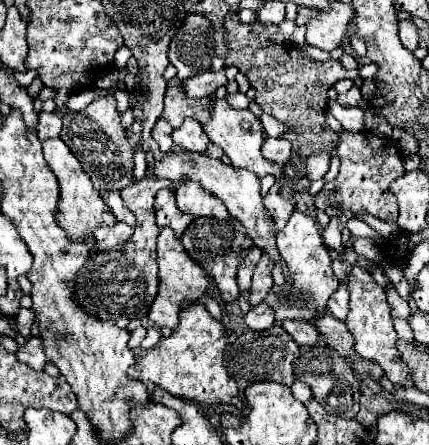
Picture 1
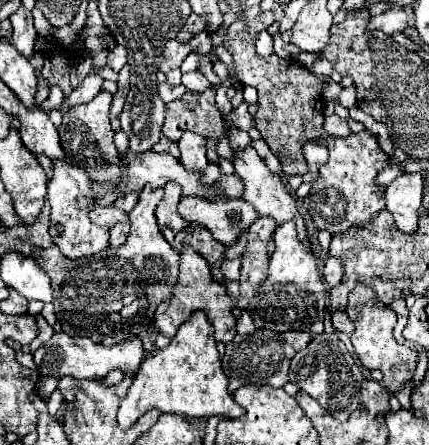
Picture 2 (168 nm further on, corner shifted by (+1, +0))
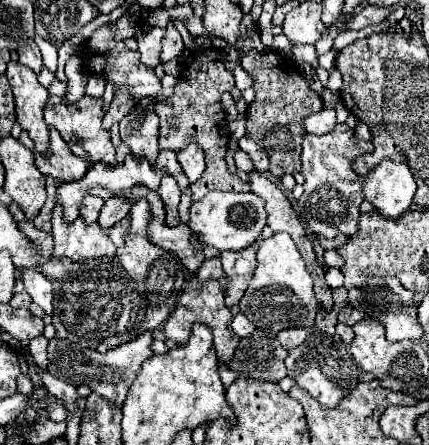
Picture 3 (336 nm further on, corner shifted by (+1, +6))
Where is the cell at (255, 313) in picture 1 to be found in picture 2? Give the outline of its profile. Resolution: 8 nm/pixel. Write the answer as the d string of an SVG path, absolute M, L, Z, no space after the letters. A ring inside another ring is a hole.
M242 311L242 315L236 319L236 331L240 335L254 333L254 323L252 323L252 317L248 315L248 311Z

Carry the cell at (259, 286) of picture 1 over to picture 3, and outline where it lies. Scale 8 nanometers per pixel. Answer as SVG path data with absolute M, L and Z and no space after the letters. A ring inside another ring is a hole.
M256 241L240 251L224 251L220 255L224 273L228 277L228 285L226 285L226 305L228 307L236 305L248 289L248 283L254 277L254 269L258 265L256 261L258 247L260 243Z

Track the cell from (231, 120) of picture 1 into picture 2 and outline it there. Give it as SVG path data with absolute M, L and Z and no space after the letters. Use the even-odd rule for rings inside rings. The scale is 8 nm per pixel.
M246 147L246 151L242 153L234 153L234 169L236 173L240 175L240 179L244 181L246 185L246 191L244 191L244 201L248 201L258 215L266 215L266 217L272 217L276 221L276 225L284 225L286 221L294 221L296 225L296 231L298 231L298 237L302 243L306 243L306 247L310 247L310 241L308 241L308 235L306 235L306 227L304 227L304 221L300 217L300 213L296 211L296 201L294 197L286 191L282 179L278 173L272 173L266 163L258 157L256 151L252 151L252 147Z

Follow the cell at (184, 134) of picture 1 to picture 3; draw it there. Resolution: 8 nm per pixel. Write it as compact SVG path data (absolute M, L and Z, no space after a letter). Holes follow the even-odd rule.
M188 141L188 145L178 151L178 161L184 167L190 183L196 183L204 171L204 151L200 149L198 141Z

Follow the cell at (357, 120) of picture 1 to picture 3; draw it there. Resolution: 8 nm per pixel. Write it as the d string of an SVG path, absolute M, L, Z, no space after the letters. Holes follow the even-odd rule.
M324 107L320 113L310 115L304 123L306 123L306 131L308 131L308 133L326 135L326 133L334 131L334 127L336 127L336 111Z

